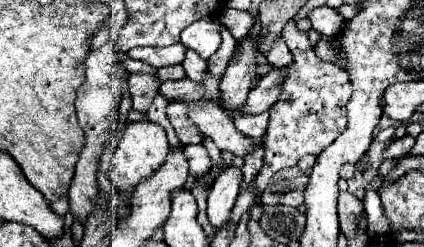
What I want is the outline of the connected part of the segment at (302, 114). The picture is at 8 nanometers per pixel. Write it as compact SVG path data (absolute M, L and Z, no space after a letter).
M289 21L285 25L283 37L293 53L293 63L287 65L287 79L283 83L283 93L269 111L271 117L265 133L263 167L255 177L259 193L263 193L273 173L285 167L295 167L299 159L305 155L319 155L347 129L345 103L351 97L349 75L343 69L335 67L333 63L319 59L307 39L307 33L299 33L295 21Z

